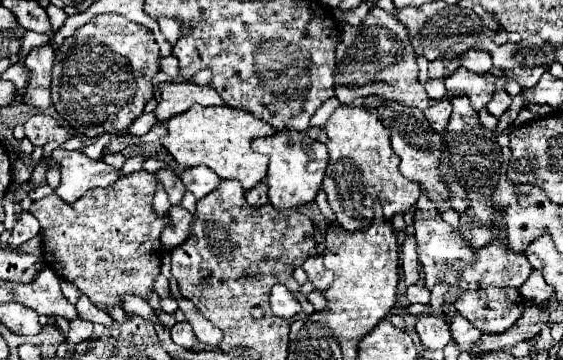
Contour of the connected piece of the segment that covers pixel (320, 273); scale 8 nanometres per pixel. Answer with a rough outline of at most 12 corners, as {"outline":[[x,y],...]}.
{"outline":[[323,254],[303,264],[317,290],[327,290],[333,272],[323,266]]}

